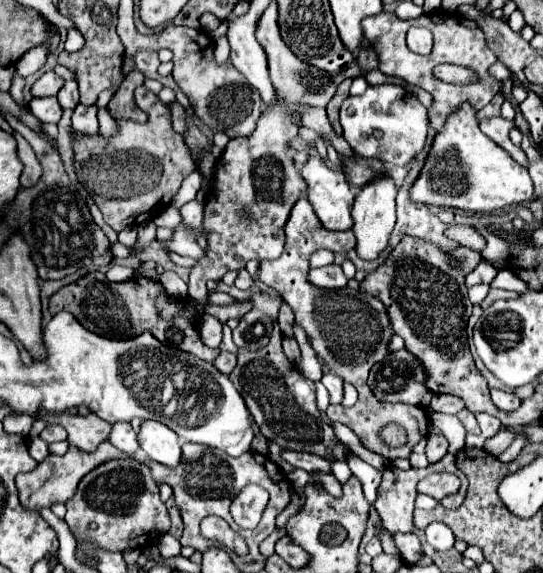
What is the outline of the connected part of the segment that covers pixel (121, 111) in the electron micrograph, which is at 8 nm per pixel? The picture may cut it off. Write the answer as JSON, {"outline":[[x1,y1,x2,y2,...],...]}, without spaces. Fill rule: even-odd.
{"outline":[[131,71,123,79,123,83,119,85,115,97,107,105,109,111,111,111,111,115,125,117,125,119,131,119,131,121,137,121,137,123,147,122,147,115,143,115,139,111,139,107,135,107,135,101,133,101,133,91,135,91,135,87,143,85,143,81,145,81,145,77,139,71]]}

